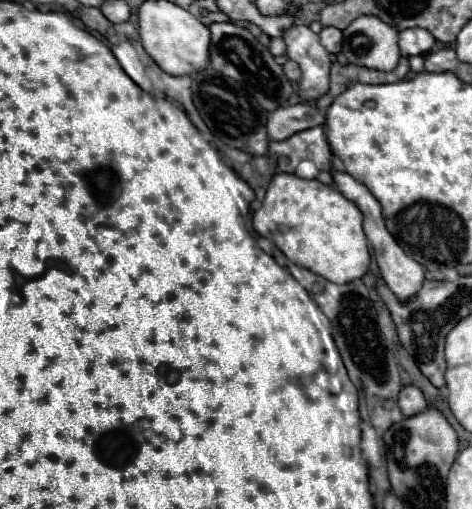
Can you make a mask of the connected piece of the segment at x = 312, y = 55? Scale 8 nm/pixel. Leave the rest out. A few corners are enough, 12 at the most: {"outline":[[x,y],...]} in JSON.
{"outline":[[307,25],[283,33],[287,57],[303,73],[299,95],[329,91],[331,57]]}

